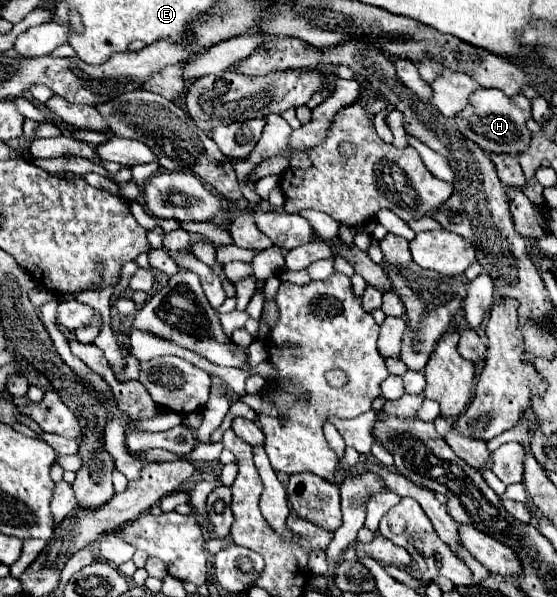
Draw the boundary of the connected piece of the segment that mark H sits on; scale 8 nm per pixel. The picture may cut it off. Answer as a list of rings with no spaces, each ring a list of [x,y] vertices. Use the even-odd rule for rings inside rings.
[[[480,89],[470,97],[468,109],[460,111],[460,117],[456,117],[458,129],[464,133],[464,137],[472,139],[480,147],[494,151],[494,153],[506,153],[512,157],[518,157],[530,147],[530,131],[526,127],[526,121],[530,119],[530,101],[520,97],[504,97],[498,89]]]

